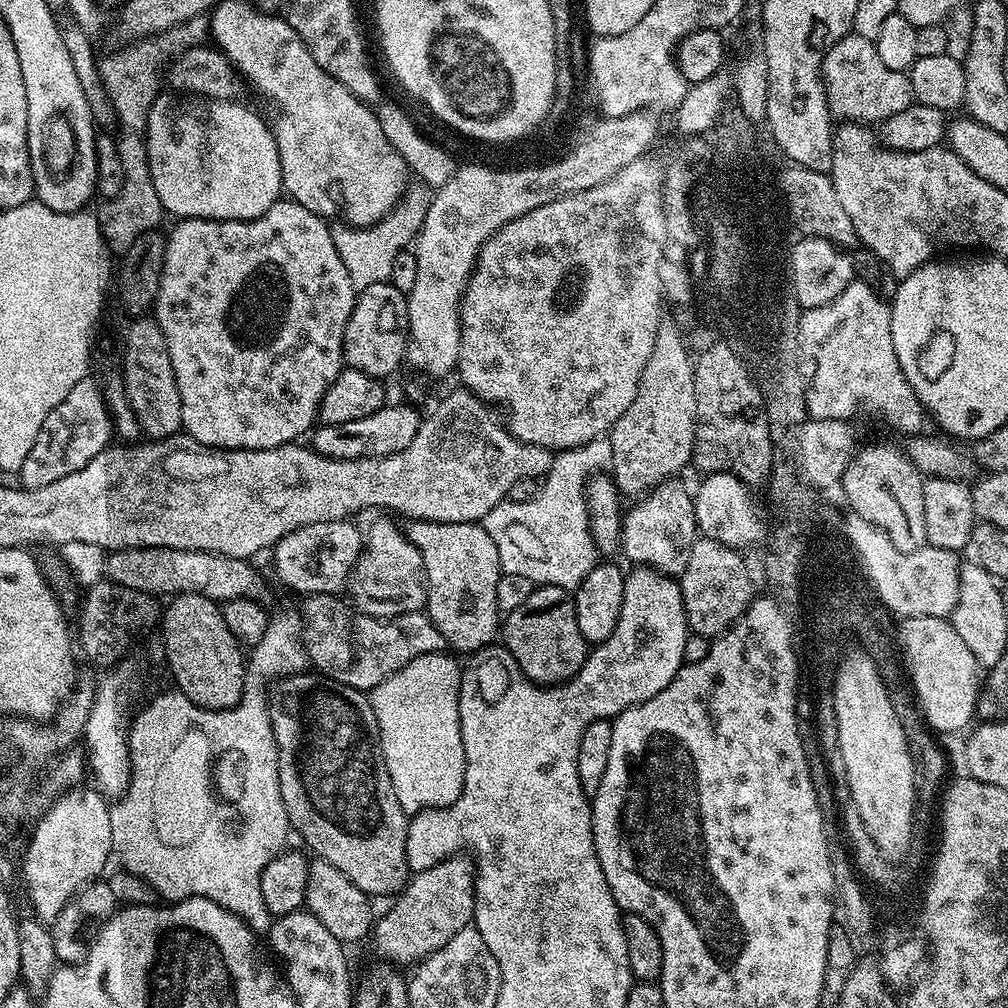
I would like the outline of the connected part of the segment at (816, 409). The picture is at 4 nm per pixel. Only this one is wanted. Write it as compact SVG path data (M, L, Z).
M853 279L850 286L846 286L846 290L842 290L842 294L838 294L838 298L834 298L834 302L826 302L826 306L814 306L813 308L805 308L800 314L800 328L796 332L799 340L800 351L805 357L816 363L816 369L812 372L811 378L807 381L807 392L805 394L805 402L808 404L808 415L811 419L836 419L851 421L855 412L860 412L865 408L868 412L873 412L876 416L881 416L886 423L892 428L897 428L903 434L920 434L925 431L924 420L926 421L926 409L921 404L919 398L914 394L914 390L910 386L910 382L902 374L902 366L898 362L898 354L894 354L894 334L892 333L892 309L889 301L885 297L874 294L874 290L870 290L870 286L866 286L861 280Z

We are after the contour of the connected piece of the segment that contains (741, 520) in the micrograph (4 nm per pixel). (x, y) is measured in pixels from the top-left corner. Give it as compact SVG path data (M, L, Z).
M727 470L707 473L702 479L704 480L698 490L695 489L693 504L697 531L705 539L720 541L739 552L767 539L770 532L769 521L766 522L759 504L752 500L753 491L749 485Z

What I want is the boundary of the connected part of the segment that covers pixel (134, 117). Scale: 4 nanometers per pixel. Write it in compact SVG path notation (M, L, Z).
M193 18L177 24L155 38L137 39L129 43L132 44L129 48L124 48L121 52L106 57L105 60L103 57L99 61L100 77L116 111L116 124L118 128L121 128L120 136L115 137L118 159L122 164L120 193L114 198L105 199L104 205L98 208L104 242L113 253L123 254L132 245L134 238L159 229L160 219L165 219L166 216L158 198L158 190L154 190L154 182L150 178L148 165L148 137L146 135L148 115L152 109L152 103L155 102L162 88L161 77L160 80L156 77L156 71L159 70L160 63L162 63L162 68L165 61L173 54L179 54L185 48L203 45L209 36L209 21L204 18Z

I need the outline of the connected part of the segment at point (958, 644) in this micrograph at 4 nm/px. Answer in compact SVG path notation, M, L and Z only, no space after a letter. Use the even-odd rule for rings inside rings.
M910 616L901 624L898 628L898 644L902 649L902 660L929 729L937 733L963 733L973 723L972 715L977 715L978 697L982 691L982 676L974 654L970 654L970 646L962 642L958 630L954 630L948 618Z

